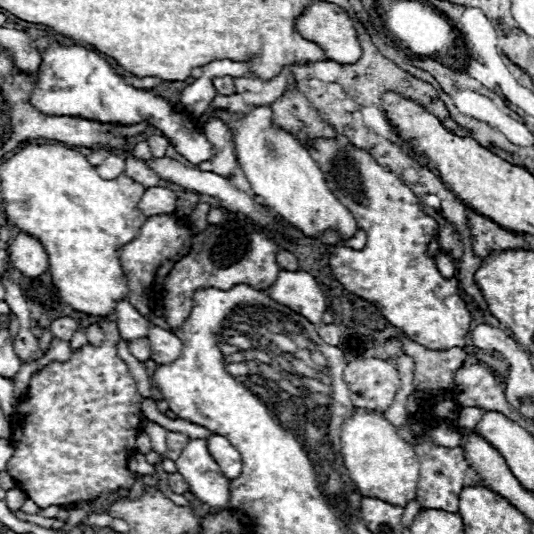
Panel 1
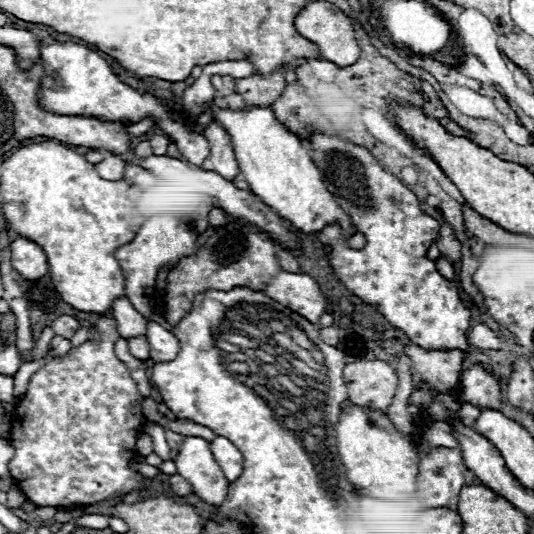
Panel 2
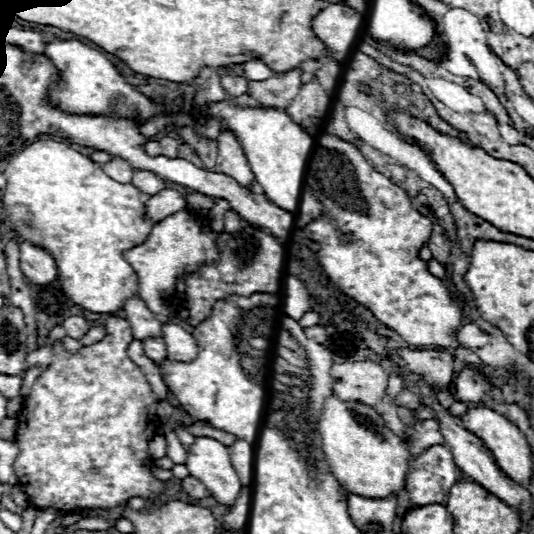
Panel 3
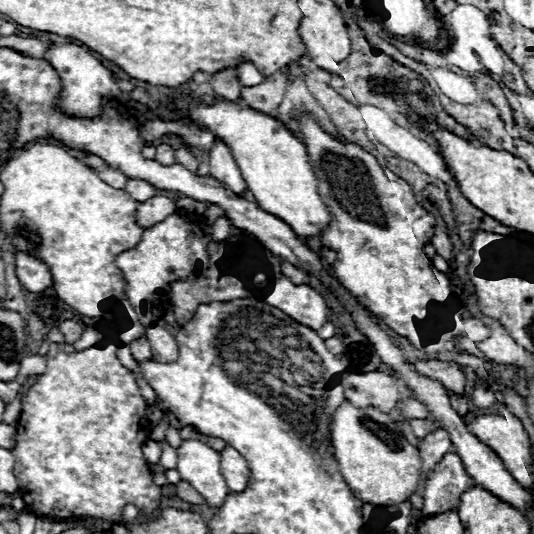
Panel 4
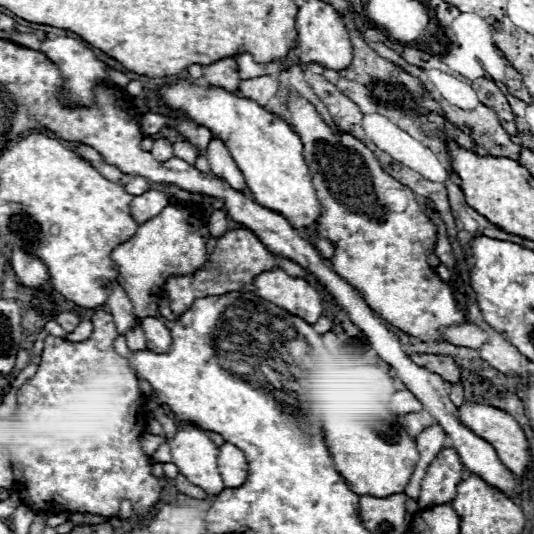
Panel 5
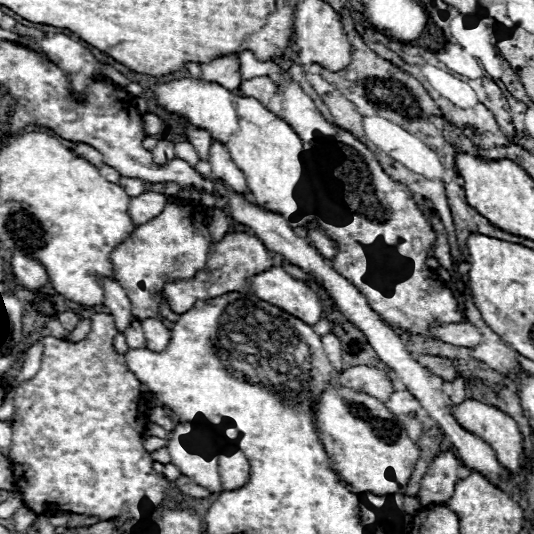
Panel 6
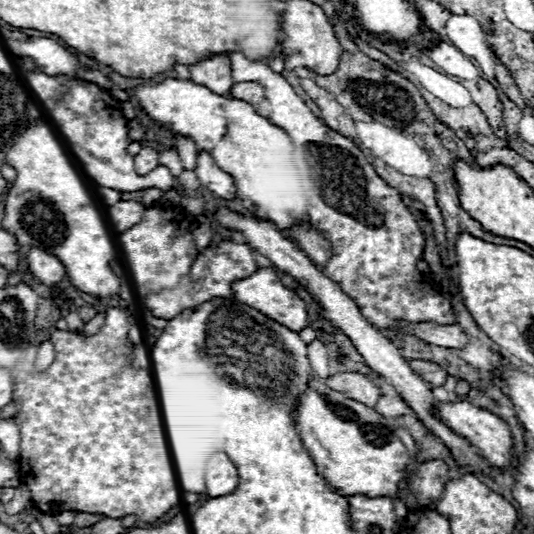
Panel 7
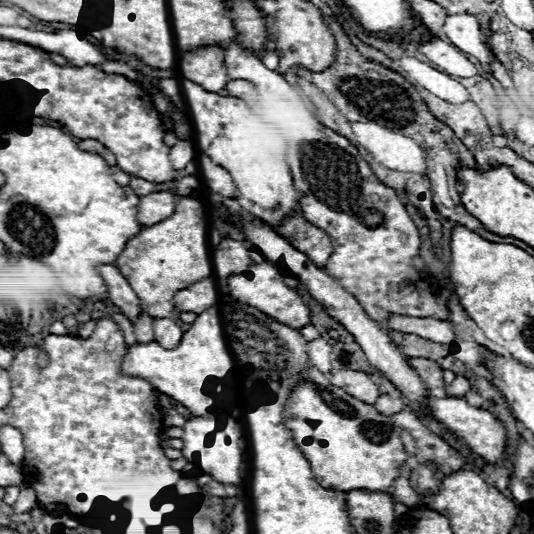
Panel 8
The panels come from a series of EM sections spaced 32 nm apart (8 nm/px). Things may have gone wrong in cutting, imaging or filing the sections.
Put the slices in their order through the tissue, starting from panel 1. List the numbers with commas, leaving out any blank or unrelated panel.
1, 2, 3, 4, 5, 6, 7, 8

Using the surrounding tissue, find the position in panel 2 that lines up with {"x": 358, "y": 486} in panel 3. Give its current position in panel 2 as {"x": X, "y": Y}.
{"x": 369, "y": 488}

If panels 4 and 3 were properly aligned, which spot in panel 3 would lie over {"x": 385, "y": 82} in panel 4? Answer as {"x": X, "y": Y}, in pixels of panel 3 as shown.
{"x": 372, "y": 86}

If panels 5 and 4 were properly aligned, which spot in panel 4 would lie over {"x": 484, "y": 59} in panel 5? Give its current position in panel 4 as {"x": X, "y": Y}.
{"x": 480, "y": 52}

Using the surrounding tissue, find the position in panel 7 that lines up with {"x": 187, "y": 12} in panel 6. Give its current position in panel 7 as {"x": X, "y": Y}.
{"x": 178, "y": 15}

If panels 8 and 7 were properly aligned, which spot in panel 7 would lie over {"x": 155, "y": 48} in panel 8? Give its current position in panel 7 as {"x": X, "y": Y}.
{"x": 128, "y": 53}

